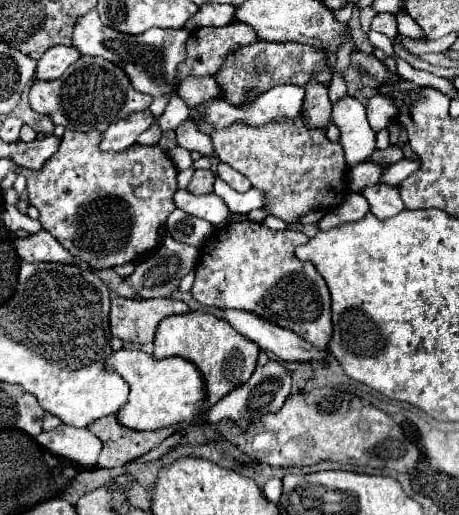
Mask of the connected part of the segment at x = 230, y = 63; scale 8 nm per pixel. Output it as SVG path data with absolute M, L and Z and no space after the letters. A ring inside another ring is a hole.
M262 42L240 48L240 52L232 52L228 60L224 62L224 68L216 74L216 82L222 90L224 100L230 104L242 104L248 92L264 94L268 88L278 84L296 84L306 86L312 78L316 78L320 84L330 86L332 84L334 70L326 62L326 50L324 48L308 48L306 44L276 44L276 42Z

